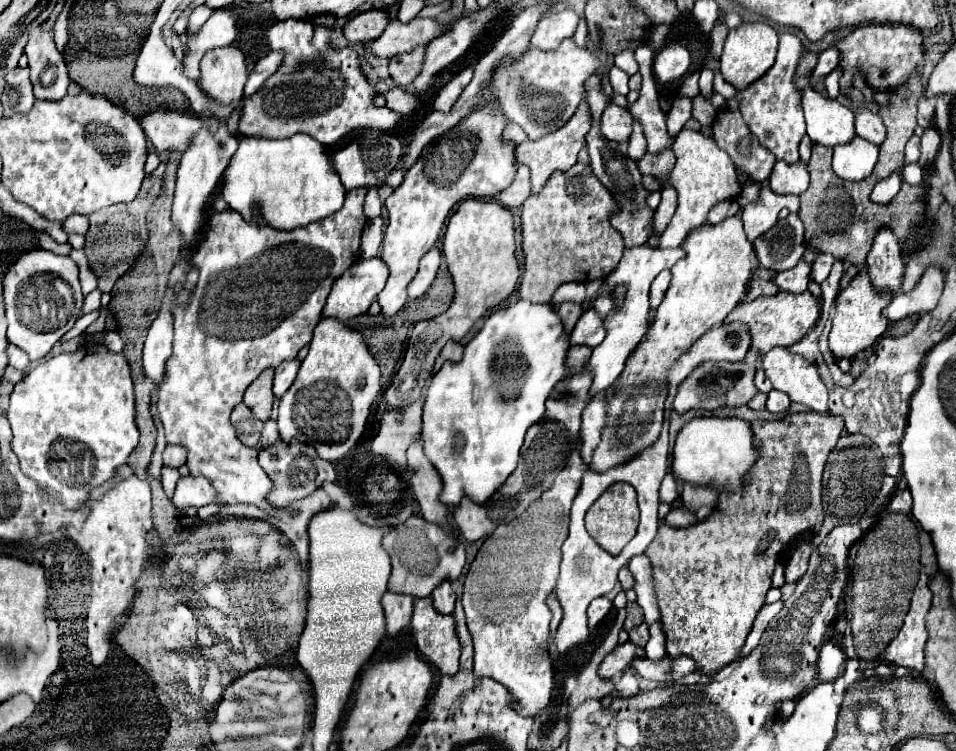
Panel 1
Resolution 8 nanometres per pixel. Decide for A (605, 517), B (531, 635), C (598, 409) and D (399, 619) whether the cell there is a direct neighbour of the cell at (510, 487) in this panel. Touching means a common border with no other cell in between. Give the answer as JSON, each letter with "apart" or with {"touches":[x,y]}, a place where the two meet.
{"A":"apart","B":{"touches":[538,498]},"C":{"touches":[580,422]},"D":"apart"}

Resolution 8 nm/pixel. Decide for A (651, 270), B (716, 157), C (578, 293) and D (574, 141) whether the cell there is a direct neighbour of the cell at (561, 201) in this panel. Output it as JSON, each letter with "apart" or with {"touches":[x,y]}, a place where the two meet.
{"A":{"touches":[617,265]},"B":"apart","C":{"touches":[562,284]},"D":{"touches":[551,174]}}

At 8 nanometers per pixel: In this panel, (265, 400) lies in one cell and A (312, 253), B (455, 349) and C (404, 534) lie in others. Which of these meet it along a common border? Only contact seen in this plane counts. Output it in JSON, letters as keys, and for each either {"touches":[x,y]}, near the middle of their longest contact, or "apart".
{"A":{"touches":[254,380]},"B":"apart","C":"apart"}

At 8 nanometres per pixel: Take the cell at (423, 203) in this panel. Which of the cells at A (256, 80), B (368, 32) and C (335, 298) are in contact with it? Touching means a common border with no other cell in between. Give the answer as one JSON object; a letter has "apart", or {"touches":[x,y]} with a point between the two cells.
{"A":"apart","B":"apart","C":{"touches":[387,277]}}

